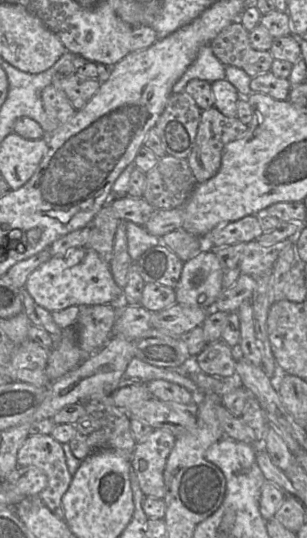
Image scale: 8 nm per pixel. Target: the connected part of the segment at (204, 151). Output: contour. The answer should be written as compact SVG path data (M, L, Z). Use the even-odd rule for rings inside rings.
M215 107L203 109L194 147L186 158L198 184L217 174L224 146L242 138L247 129L237 117L227 117Z

